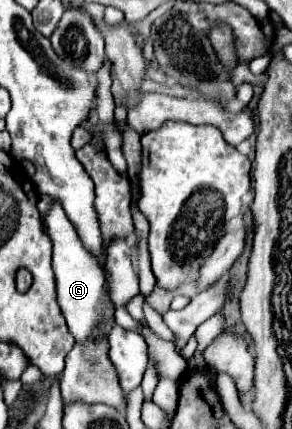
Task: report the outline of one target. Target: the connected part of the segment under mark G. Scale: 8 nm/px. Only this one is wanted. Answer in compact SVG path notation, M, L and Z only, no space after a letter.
M58 199L52 201L52 211L44 215L44 227L52 239L52 269L56 275L58 305L64 313L68 329L78 343L92 337L96 339L102 335L100 325L112 321L116 311L116 307L112 307L112 299L104 289L104 269L100 265L100 259L84 247L74 223L66 217Z

